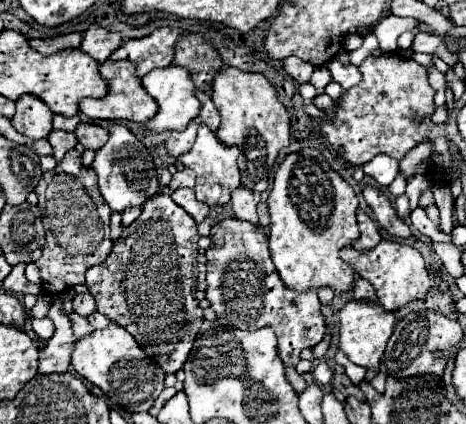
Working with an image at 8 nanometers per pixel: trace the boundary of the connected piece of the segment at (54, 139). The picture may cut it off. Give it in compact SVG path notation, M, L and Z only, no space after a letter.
M51 131L51 135L47 139L55 151L57 161L61 161L65 157L65 153L77 145L77 137L73 133L65 133L65 131Z

